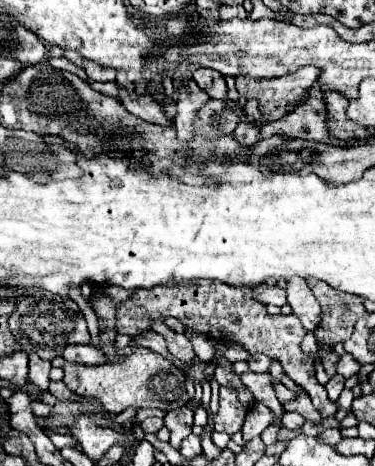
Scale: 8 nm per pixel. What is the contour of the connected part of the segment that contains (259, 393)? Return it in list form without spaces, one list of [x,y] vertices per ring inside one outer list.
[[[243,372],[241,380],[245,382],[245,386],[253,392],[257,402],[267,402],[267,406],[271,406],[271,410],[275,410],[275,414],[279,414],[279,418],[283,416],[283,406],[279,404],[277,396],[275,396],[275,388],[273,388],[273,378],[269,372],[265,374],[257,374],[257,372]]]

